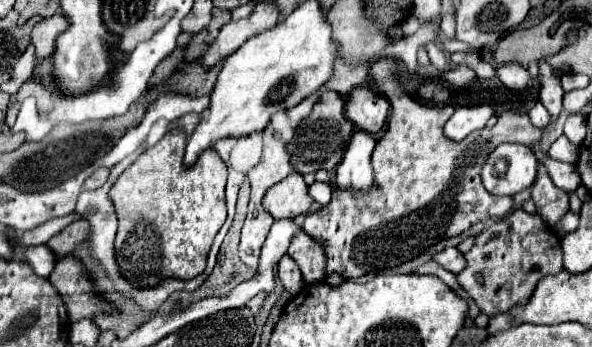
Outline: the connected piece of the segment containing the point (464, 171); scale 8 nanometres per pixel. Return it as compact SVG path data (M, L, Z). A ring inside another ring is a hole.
M381 58L371 64L369 76L375 84L375 90L381 92L389 104L391 104L391 116L389 116L389 128L387 136L383 136L373 152L371 166L373 166L373 190L367 194L361 192L333 192L333 198L327 206L321 210L307 214L303 222L303 232L315 238L327 258L325 274L339 274L343 278L359 278L369 272L381 272L399 266L405 260L413 260L421 252L425 252L429 246L437 244L443 238L453 238L465 232L475 222L487 222L487 220L501 220L509 214L513 200L505 196L493 196L487 190L483 190L483 184L479 180L481 168L485 158L497 148L501 142L535 142L543 138L543 130L535 128L527 114L517 112L501 112L497 118L497 124L493 128L481 128L469 138L461 142L453 142L443 136L443 126L449 120L449 116L455 112L451 104L444 107L431 107L417 102L411 98L399 84L399 72L401 64L393 58Z

